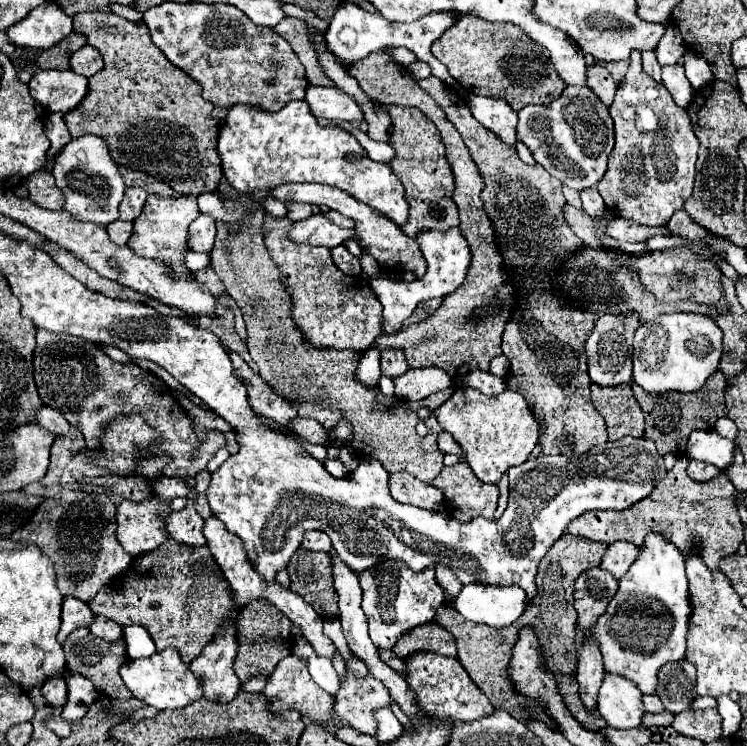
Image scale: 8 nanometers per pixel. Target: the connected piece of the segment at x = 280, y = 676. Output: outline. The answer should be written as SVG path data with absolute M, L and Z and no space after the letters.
M295 654L283 658L275 666L275 670L273 670L273 674L271 674L263 692L265 692L265 696L271 698L271 710L275 710L275 712L299 710L303 716L307 716L307 718L311 718L319 724L331 722L333 696L313 682L313 678L309 676L309 670L307 670L307 662L303 662L303 658L295 658Z

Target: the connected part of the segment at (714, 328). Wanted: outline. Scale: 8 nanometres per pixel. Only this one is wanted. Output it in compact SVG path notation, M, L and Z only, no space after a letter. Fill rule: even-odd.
M661 314L651 322L645 322L637 328L633 342L633 384L639 384L649 394L659 394L667 390L675 392L697 392L705 380L717 372L721 360L721 332L719 326L703 314Z

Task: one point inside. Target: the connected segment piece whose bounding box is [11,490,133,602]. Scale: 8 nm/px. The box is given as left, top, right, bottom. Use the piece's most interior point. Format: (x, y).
(77, 531)

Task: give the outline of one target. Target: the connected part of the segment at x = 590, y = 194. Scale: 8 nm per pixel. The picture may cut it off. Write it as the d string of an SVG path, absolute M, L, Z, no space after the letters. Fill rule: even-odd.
M587 188L581 192L581 202L583 202L583 212L589 214L591 218L603 218L607 208L605 202L601 198L601 194L597 192L597 188Z

